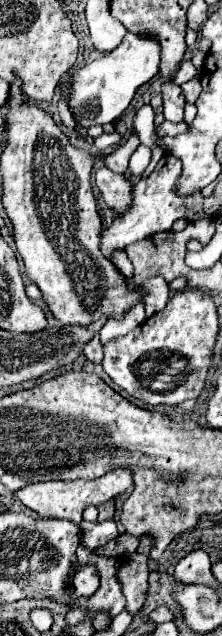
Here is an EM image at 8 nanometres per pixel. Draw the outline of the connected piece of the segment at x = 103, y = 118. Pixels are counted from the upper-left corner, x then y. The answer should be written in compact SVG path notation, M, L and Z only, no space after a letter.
M128 32L116 50L76 70L68 96L68 106L76 118L76 124L90 128L94 124L106 124L120 118L120 114L128 108L134 92L158 74L160 50L162 46L154 36Z

